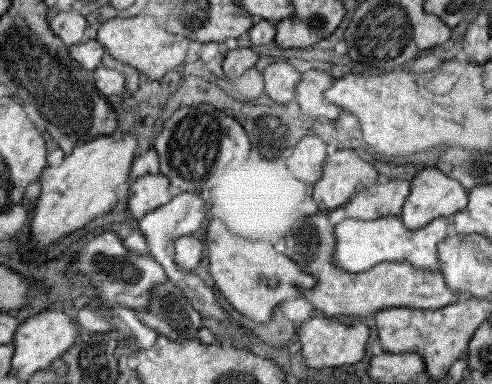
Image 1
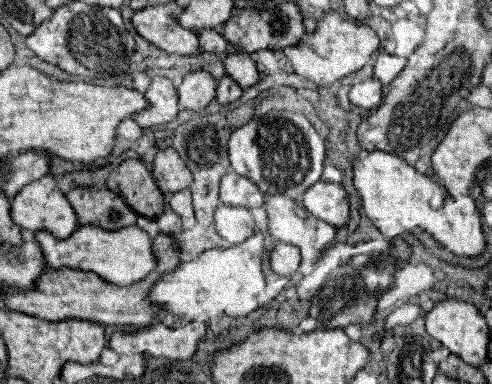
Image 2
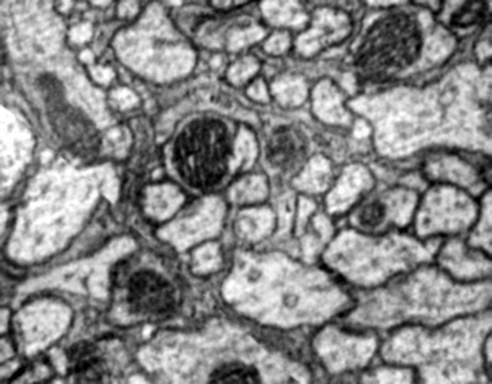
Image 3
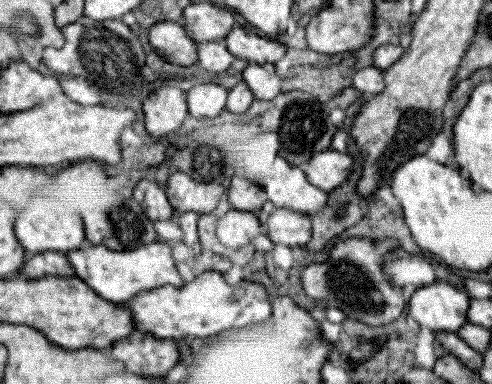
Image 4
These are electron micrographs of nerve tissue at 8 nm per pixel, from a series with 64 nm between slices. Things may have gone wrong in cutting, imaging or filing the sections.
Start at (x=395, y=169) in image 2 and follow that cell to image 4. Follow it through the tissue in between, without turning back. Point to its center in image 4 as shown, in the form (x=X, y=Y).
(x=440, y=208)

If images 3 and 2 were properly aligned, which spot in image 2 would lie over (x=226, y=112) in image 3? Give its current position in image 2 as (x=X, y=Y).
(x=260, y=112)

